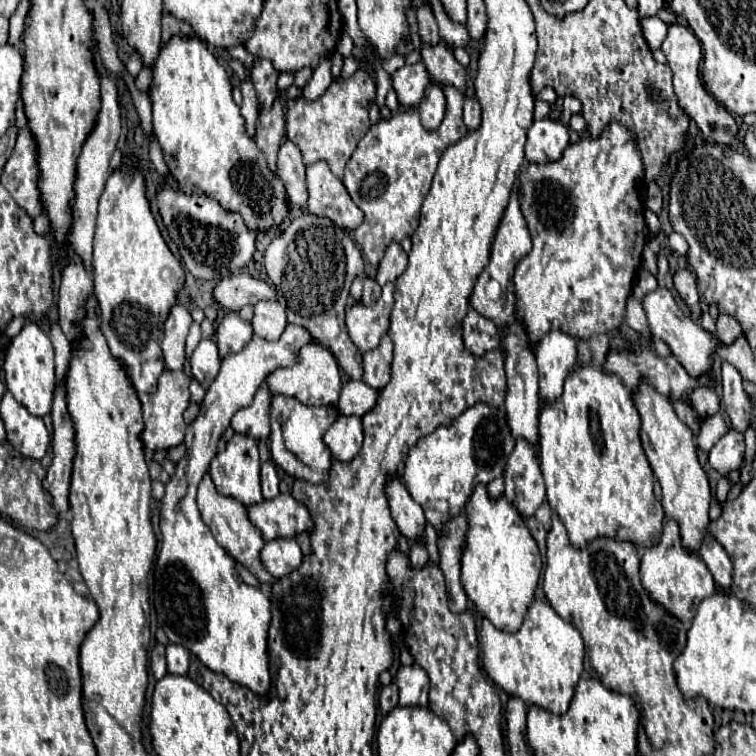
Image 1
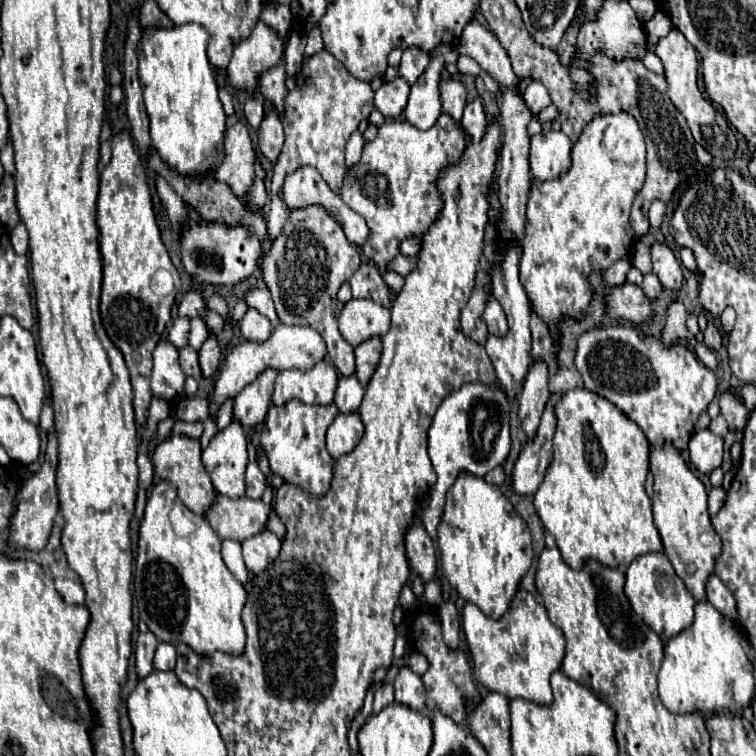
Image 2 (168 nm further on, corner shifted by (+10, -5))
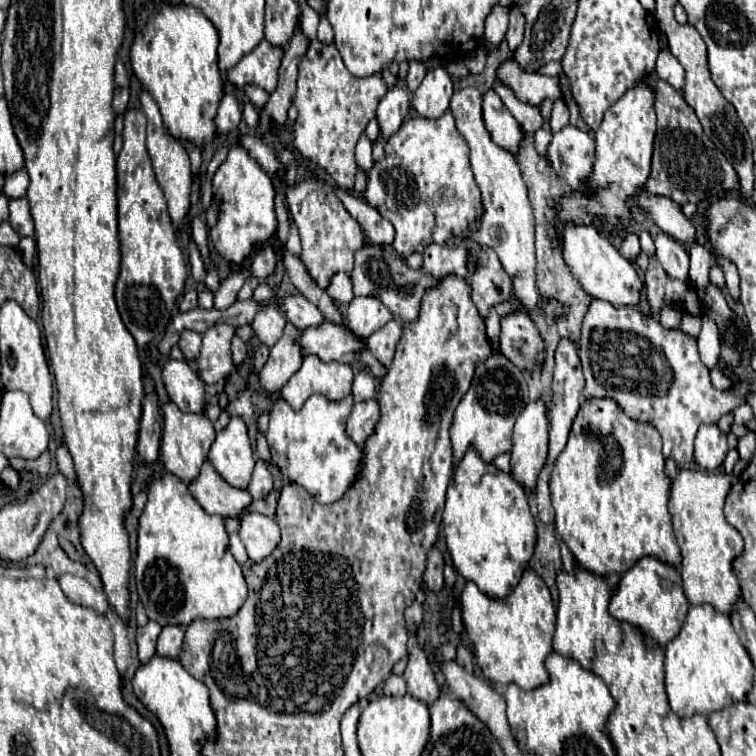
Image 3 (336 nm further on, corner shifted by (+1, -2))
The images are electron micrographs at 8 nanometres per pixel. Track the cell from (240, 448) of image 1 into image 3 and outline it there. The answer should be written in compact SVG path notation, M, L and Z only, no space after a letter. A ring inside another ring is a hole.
M231 417L229 425L217 433L209 451L209 463L233 487L247 489L255 465L247 425L241 417Z

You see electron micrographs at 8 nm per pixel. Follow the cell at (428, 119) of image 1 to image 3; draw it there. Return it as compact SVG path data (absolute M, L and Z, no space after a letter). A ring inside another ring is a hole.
M445 65L433 67L427 71L419 89L413 93L411 105L425 119L437 119L449 109L453 95L453 81Z

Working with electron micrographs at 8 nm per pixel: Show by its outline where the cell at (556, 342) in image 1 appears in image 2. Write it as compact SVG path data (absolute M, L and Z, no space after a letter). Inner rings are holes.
M536 362L530 366L522 392L518 396L518 402L520 402L518 424L520 424L520 430L526 434L526 438L536 436L536 428L540 424L540 416L544 412L548 398L550 398L548 368L546 364Z

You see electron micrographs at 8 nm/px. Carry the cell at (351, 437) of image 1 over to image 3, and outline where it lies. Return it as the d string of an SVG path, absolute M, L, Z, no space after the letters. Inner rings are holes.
M375 399L355 403L349 419L347 419L347 437L355 441L357 445L363 445L369 433L373 431L375 423L379 419L379 405Z

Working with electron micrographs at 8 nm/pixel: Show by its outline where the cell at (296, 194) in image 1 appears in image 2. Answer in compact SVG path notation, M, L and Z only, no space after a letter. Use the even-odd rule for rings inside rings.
M276 108L268 110L262 124L260 124L258 146L260 146L260 152L270 162L276 162L276 158L278 158L282 146L284 146L284 128L282 128L282 122L280 122Z

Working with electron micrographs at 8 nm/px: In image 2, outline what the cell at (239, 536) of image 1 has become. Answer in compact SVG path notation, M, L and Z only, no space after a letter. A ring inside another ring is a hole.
M170 434L168 438L164 438L156 448L154 448L154 454L152 454L152 462L154 462L154 470L160 478L172 482L178 490L178 498L196 514L204 516L206 514L206 508L214 502L214 496L216 496L216 490L204 470L204 464L200 460L200 440L198 438L190 438L190 436L176 436L176 434Z

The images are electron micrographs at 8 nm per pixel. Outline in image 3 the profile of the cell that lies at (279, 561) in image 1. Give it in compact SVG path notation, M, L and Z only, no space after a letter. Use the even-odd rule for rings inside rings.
M255 511L241 519L239 535L253 563L261 563L265 557L269 557L281 541L279 525L271 517L265 517Z

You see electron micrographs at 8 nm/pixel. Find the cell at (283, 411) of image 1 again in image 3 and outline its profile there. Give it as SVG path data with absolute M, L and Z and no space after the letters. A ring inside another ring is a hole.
M311 395L299 411L293 411L283 399L273 405L267 429L267 443L273 463L285 477L299 483L307 493L313 493L321 505L339 501L345 489L357 477L357 461L361 449L345 435L345 421L353 409L353 397L329 401L323 395Z

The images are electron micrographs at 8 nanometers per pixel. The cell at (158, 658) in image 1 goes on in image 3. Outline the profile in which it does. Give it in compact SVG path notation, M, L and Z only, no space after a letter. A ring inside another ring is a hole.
M149 621L145 627L137 629L137 647L139 647L139 661L145 665L153 659L155 655L155 647L157 647L157 639L161 633L161 625L157 625L157 621Z

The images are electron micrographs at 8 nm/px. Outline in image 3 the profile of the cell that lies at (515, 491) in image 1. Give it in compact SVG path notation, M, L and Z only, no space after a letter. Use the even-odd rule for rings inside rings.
M567 339L559 341L559 347L555 351L555 363L557 365L555 365L555 375L553 375L553 403L551 403L551 413L549 413L549 423L551 423L551 427L549 427L549 457L547 457L549 465L553 465L557 461L557 457L561 455L561 451L565 449L567 435L569 435L573 417L577 415L577 409L581 405L581 391L585 385L577 347L571 341L567 341Z

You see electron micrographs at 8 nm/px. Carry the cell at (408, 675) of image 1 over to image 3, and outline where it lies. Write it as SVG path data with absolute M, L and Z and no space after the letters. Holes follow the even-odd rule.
M413 633L409 635L407 651L409 651L409 663L403 673L403 677L407 681L407 693L411 697L431 705L439 697L439 685L435 681L427 655L417 647L417 639Z

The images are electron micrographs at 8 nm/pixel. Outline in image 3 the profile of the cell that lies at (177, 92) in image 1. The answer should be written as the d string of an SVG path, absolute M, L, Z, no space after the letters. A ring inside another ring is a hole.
M149 3L137 21L137 33L131 47L133 73L157 101L167 135L177 141L191 141L197 149L205 149L213 143L217 133L215 115L223 97L217 45L217 29L199 9Z

